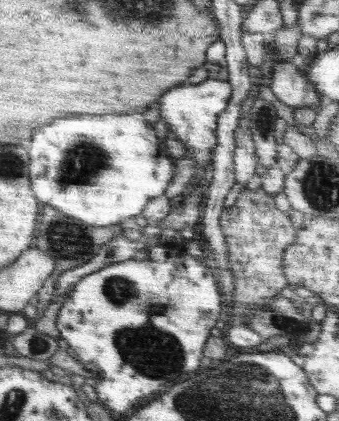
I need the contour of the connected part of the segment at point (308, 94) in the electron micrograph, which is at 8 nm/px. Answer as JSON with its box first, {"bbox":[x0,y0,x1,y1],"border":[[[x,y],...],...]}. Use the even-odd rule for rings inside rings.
{"bbox":[271,62,323,108],"border":[[[277,62],[271,72],[271,92],[291,108],[323,108],[322,100],[296,63]]]}

